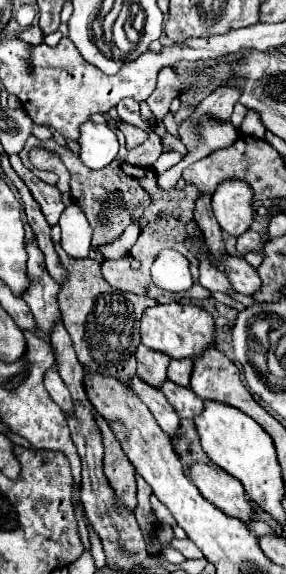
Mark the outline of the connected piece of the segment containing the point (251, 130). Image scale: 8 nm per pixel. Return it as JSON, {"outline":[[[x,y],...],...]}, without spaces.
{"outline":[[[248,110],[248,114],[244,116],[244,122],[240,124],[240,132],[246,136],[254,136],[254,138],[264,138],[264,124],[260,122],[260,116],[254,110]]]}

